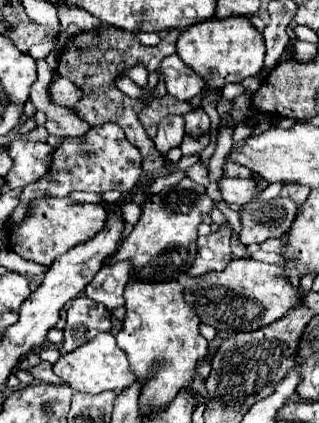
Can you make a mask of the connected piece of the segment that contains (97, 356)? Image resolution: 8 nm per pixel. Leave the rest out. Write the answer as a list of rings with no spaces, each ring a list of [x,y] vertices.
[[[98,334],[94,340],[88,344],[64,354],[58,358],[54,364],[54,374],[72,390],[78,392],[88,392],[88,394],[100,394],[104,390],[112,392],[122,392],[130,384],[136,382],[136,374],[130,370],[130,364],[126,360],[126,354],[118,348],[116,338],[108,334]]]

